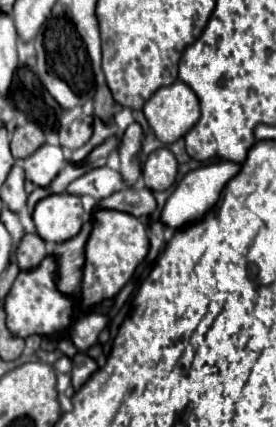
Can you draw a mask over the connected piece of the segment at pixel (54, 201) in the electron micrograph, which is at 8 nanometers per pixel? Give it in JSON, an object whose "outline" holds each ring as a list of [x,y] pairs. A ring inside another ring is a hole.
{"outline":[[[59,193],[41,199],[33,211],[37,235],[47,243],[63,243],[75,237],[85,219],[85,209],[77,195]]]}

